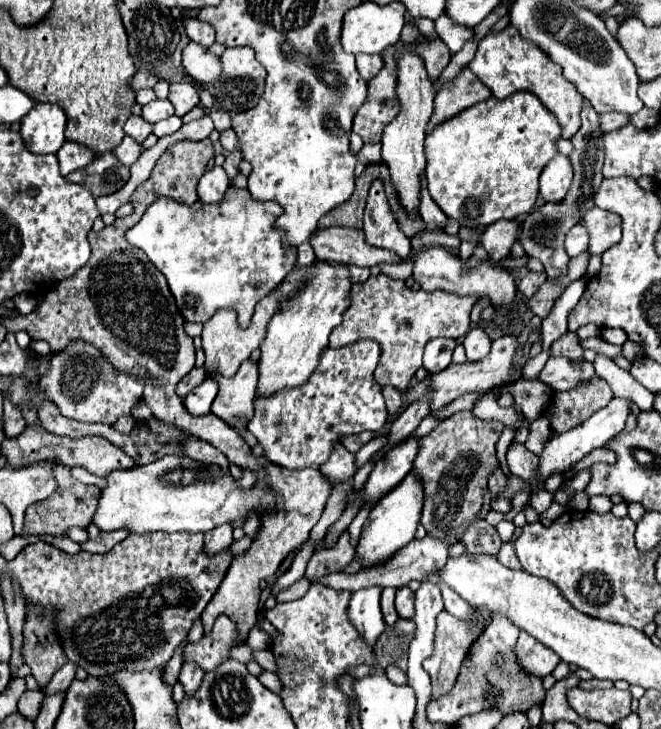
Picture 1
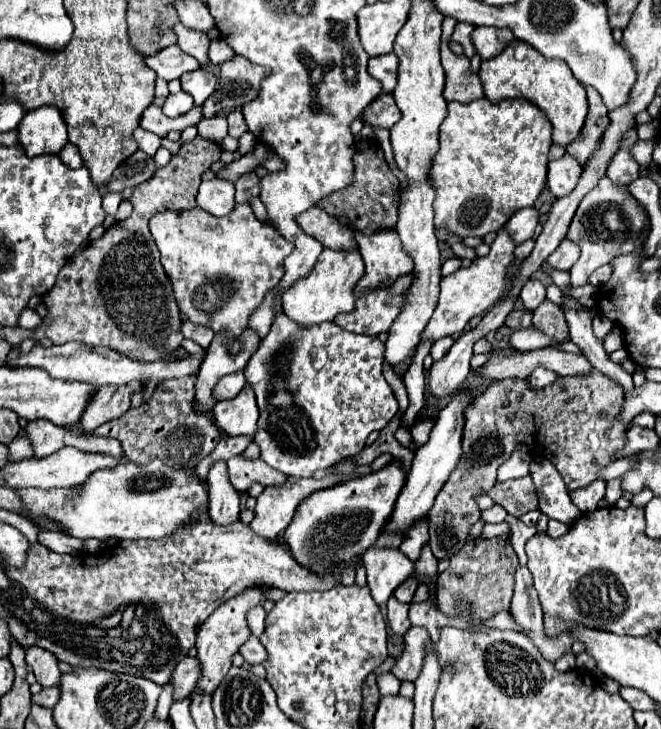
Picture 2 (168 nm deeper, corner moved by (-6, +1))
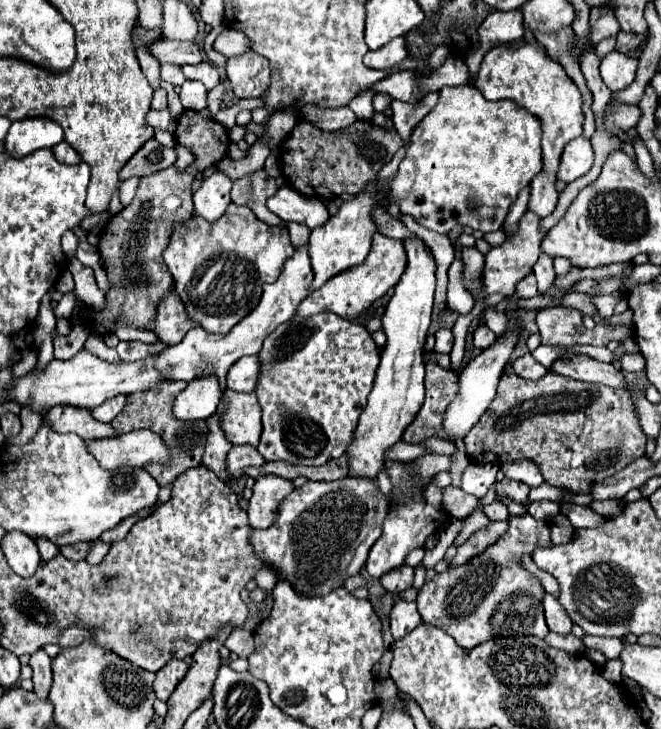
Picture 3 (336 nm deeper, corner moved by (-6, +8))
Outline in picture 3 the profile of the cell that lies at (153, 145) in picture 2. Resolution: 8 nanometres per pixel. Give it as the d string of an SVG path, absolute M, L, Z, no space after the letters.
M166 107L166 111L154 111L154 109L150 109L148 115L146 115L146 121L148 121L148 125L152 125L154 129L168 129L172 117L170 117L168 107Z

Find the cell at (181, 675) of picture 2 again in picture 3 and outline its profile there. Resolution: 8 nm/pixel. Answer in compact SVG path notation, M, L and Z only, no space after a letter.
M170 661L166 663L166 667L162 667L162 671L156 673L156 679L154 679L154 691L156 691L156 697L160 701L168 701L170 693L176 689L176 685L182 681L182 677L186 675L188 671L188 665L184 661Z

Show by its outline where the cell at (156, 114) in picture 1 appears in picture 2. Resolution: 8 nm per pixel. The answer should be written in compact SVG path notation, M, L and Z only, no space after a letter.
M178 92L178 94L170 94L170 96L166 98L166 102L162 104L162 112L164 112L166 116L170 116L170 118L176 118L176 116L186 114L192 106L194 106L194 102L192 102L190 94Z

